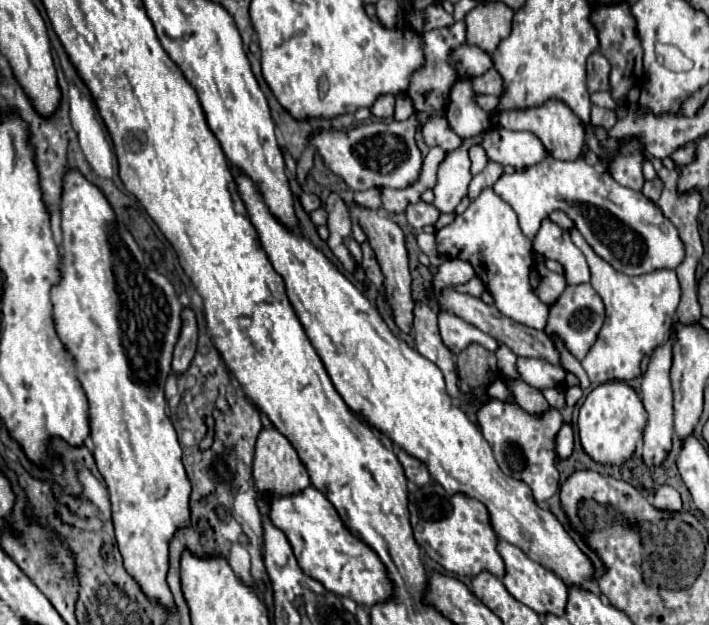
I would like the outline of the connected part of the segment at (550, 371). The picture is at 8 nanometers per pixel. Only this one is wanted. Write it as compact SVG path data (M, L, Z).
M518 358L516 370L518 370L518 376L526 384L530 384L538 390L560 386L564 382L564 376L566 376L564 368L548 364L544 360L536 360L536 358Z

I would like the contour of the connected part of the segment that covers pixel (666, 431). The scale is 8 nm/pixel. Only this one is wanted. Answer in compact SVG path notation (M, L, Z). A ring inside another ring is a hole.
M670 336L668 342L664 342L660 348L656 348L650 356L650 366L648 372L644 374L642 380L642 402L648 412L648 426L644 430L644 448L642 448L642 460L646 466L662 466L666 460L668 452L672 450L672 386L670 386L670 366L672 366L672 342L674 338Z

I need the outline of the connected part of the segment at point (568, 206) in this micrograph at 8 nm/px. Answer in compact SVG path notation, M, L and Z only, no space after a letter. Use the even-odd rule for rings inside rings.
M548 156L548 160L524 172L502 174L496 182L496 194L518 214L520 228L530 240L534 240L542 220L550 212L566 212L592 250L622 274L640 276L660 268L674 270L684 260L684 244L678 230L656 202L642 192L620 186L600 162L592 166L584 158L562 162Z

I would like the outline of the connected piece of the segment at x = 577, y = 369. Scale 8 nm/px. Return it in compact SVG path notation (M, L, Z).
M552 336L552 340L554 340L554 344L560 348L560 356L562 356L562 366L568 370L568 372L572 372L572 374L576 374L578 376L578 380L580 380L580 386L582 386L582 390L586 390L588 386L590 386L590 380L588 380L588 376L586 376L586 372L584 372L584 368L580 366L580 362L564 348L564 344L562 344L562 340L560 338L556 338L556 336Z

